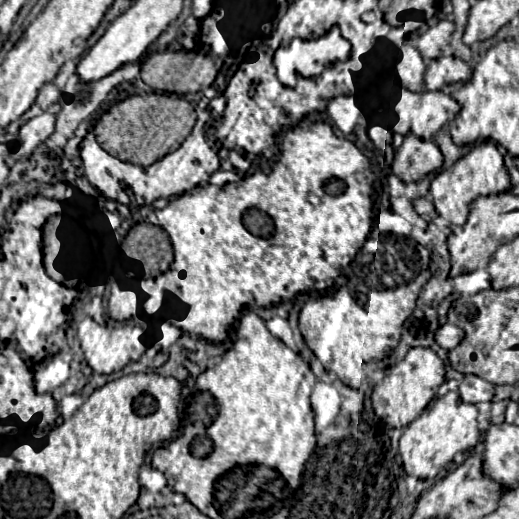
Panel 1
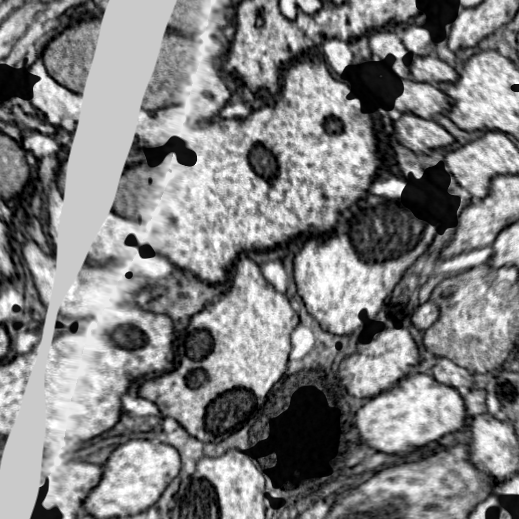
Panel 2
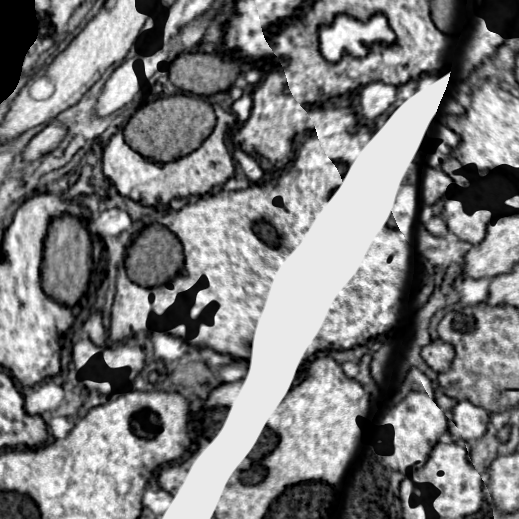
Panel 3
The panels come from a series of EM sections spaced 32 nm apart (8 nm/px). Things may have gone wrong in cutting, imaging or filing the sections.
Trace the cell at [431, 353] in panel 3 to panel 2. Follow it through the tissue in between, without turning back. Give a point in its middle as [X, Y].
[426, 315]

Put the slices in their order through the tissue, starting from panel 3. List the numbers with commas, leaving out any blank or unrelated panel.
3, 1, 2

